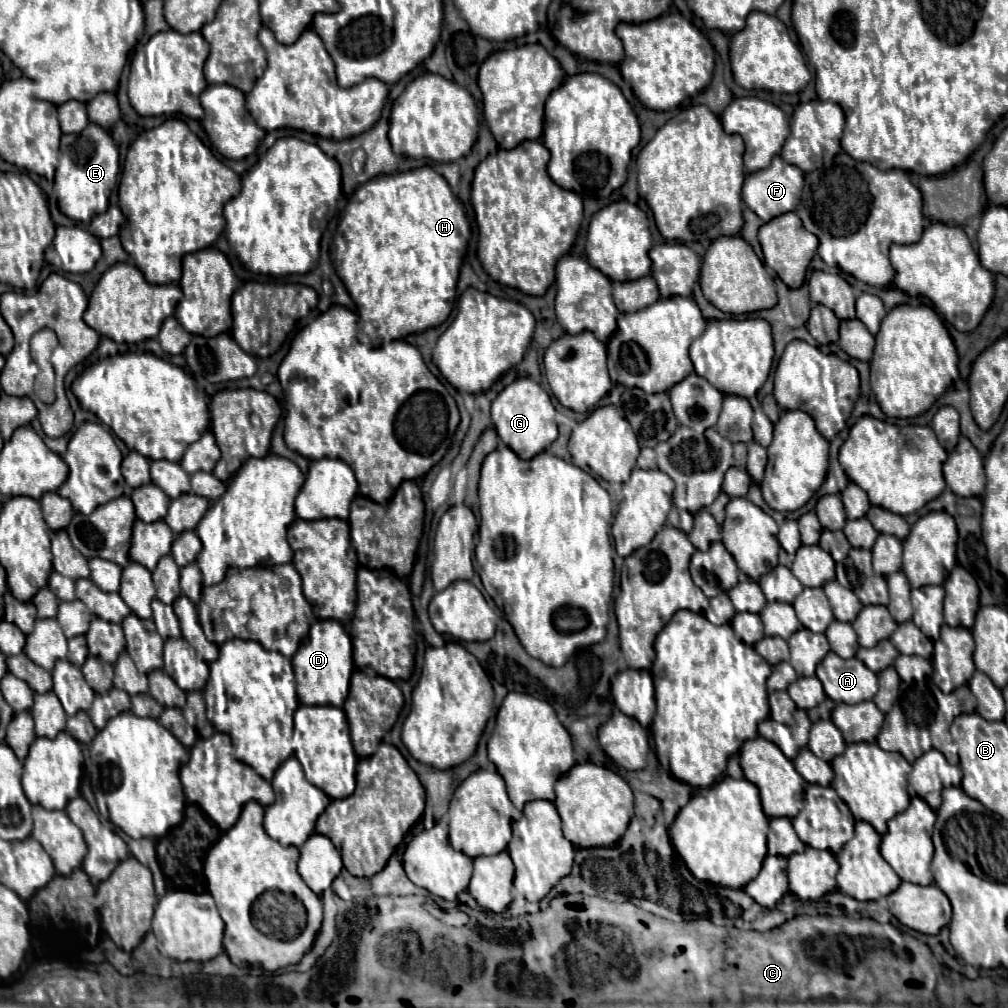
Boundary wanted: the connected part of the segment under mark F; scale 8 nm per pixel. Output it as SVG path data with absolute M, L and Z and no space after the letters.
M775 156L771 160L771 164L759 172L753 172L745 178L743 184L743 202L763 220L769 222L771 218L791 212L797 208L799 198L801 198L801 190L803 190L803 172L797 166L791 166L787 162L783 162L781 156Z

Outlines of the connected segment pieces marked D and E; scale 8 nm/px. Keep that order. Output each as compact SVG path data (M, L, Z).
M317 620L307 636L307 642L299 646L291 658L297 696L301 704L331 704L343 706L349 692L349 678L353 674L353 647L349 634L335 620Z
M89 124L79 134L61 136L59 166L55 170L55 190L59 196L59 210L77 222L89 224L95 214L101 214L109 206L109 194L119 176L119 152L107 130Z

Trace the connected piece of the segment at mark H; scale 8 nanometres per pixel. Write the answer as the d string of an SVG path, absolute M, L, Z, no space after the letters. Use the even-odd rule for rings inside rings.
M423 166L371 178L352 195L337 227L341 234L334 236L331 258L339 278L357 304L361 324L358 332L365 341L370 336L370 339L379 338L384 345L443 324L453 310L457 276L471 236L463 205L453 196L445 178L433 168Z

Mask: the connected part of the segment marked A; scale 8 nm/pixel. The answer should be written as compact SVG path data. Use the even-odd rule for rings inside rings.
M829 652L817 666L817 678L833 702L859 704L877 694L877 674L857 658L845 660L835 652Z

